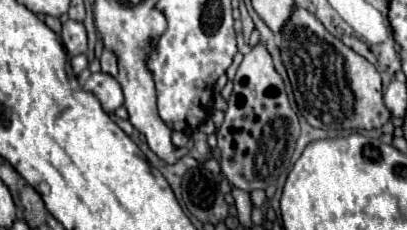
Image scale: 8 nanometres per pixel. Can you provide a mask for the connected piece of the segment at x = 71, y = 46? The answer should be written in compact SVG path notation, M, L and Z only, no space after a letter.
M69 19L69 21L63 25L61 41L63 41L63 47L67 49L69 55L85 53L85 51L87 51L87 33L85 33L83 23L77 23L77 21L71 21L71 19Z

